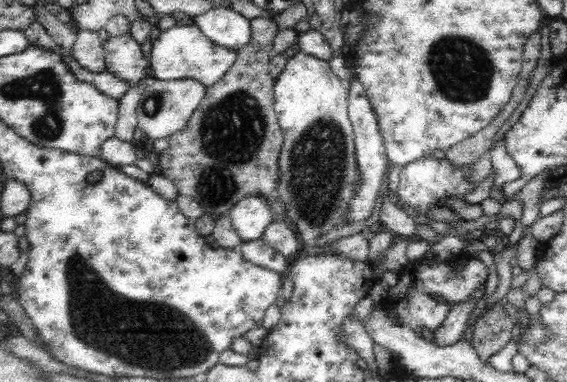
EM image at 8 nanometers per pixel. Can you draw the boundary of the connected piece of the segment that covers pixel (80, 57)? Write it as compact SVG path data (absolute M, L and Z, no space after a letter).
M80 29L72 50L73 58L82 68L90 72L95 72L96 74L107 72L104 46L98 33L86 32Z

